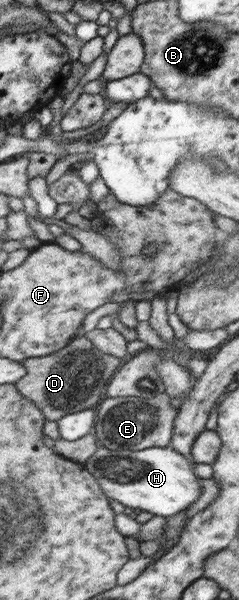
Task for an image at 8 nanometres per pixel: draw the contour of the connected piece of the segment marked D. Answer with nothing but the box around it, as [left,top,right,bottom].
[16,335,127,421]

